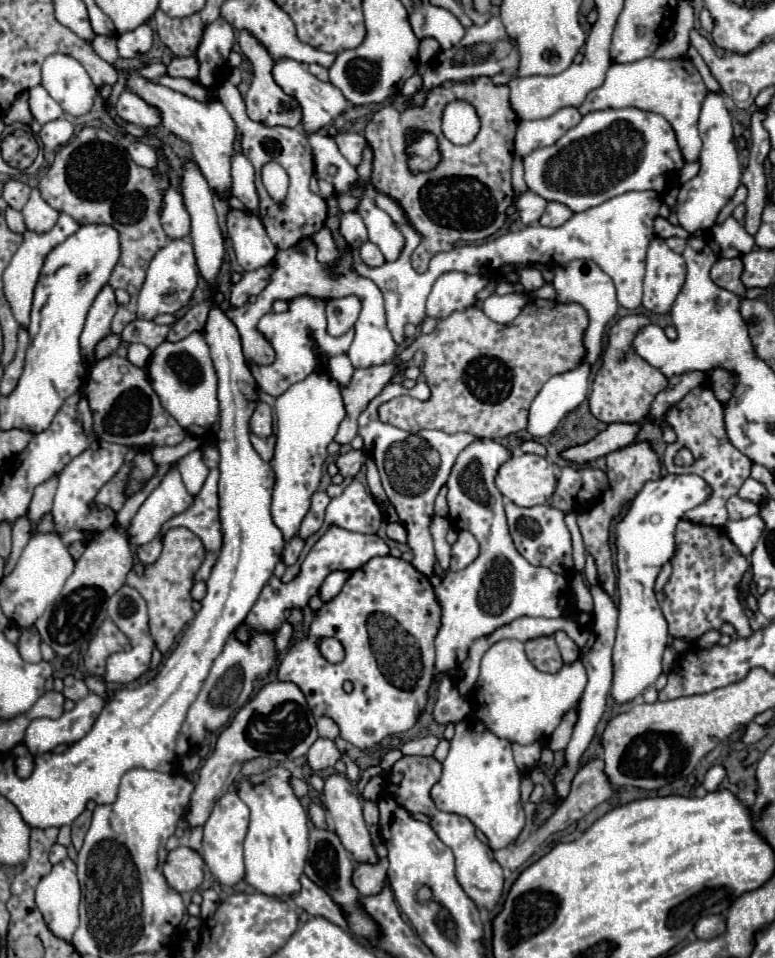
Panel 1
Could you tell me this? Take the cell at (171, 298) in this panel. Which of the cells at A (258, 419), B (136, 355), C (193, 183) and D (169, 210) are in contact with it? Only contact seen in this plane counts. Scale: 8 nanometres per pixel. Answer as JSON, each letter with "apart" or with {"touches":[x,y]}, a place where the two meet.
{"A":"apart","B":"apart","C":{"touches":[194,254]},"D":{"touches":[178,237]}}

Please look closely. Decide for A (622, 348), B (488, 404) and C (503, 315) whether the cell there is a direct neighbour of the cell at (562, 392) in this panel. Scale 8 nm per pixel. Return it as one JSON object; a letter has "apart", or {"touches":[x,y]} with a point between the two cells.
{"A":{"touches":[589,390]},"B":{"touches":[543,384]},"C":"apart"}

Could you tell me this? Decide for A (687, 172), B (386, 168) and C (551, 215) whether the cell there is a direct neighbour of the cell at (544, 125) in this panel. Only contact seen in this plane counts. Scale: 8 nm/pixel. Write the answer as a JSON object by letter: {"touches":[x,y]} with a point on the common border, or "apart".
{"A":"apart","B":{"touches":[514,138]},"C":"apart"}

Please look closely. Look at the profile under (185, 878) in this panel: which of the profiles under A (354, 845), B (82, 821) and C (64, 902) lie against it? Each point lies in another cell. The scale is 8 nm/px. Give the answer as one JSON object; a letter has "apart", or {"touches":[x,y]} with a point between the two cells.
{"A":"apart","B":"apart","C":"apart"}

